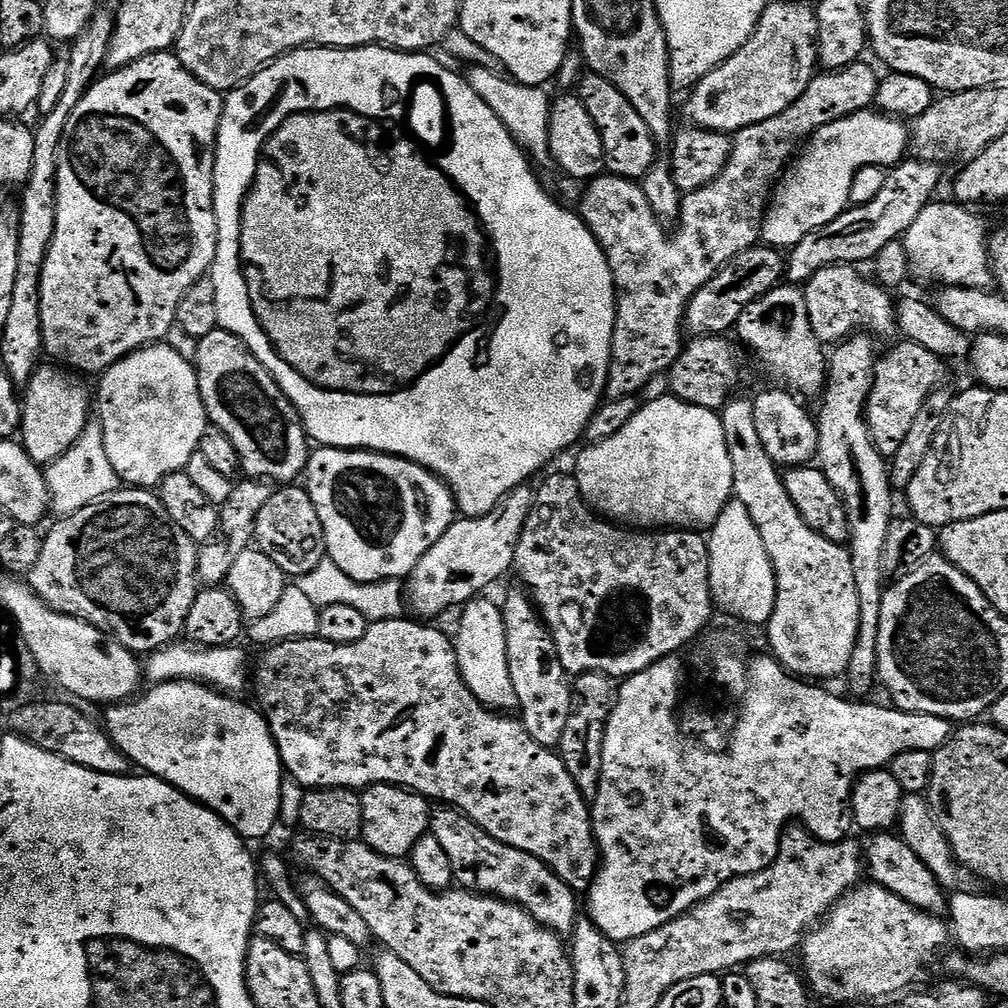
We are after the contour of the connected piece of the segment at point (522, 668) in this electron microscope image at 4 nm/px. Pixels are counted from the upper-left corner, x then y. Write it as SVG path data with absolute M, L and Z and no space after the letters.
M527 591L512 592L502 600L504 629L506 630L506 662L510 666L510 682L514 686L518 716L524 729L543 748L555 749L566 722L570 722L572 709L572 686L570 673L558 658L558 646L544 625L544 619L532 603Z

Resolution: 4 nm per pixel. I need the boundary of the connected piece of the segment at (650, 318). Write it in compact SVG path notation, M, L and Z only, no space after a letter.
M857 62L836 71L821 71L813 76L804 93L790 106L786 106L786 110L782 110L782 114L774 114L774 118L766 118L766 122L746 126L741 132L735 133L728 165L720 171L719 178L712 180L704 188L687 193L681 199L680 218L675 225L677 228L673 236L668 236L664 229L667 227L660 217L656 216L643 187L637 181L611 174L601 174L595 180L587 181L585 188L588 189L580 200L578 215L599 242L604 256L608 259L612 281L616 284L612 357L604 391L607 399L639 397L640 391L655 376L663 377L668 369L674 366L686 343L684 316L688 313L689 302L694 298L694 294L698 294L698 290L702 290L702 286L706 286L706 282L710 282L710 278L714 278L714 274L718 274L723 264L730 262L730 258L742 254L742 250L756 247L772 190L808 137L830 122L838 122L875 105L881 77L877 76L871 63L864 63Z

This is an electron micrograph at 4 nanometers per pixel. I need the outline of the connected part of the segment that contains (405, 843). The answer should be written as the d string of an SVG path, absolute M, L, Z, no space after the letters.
M373 784L363 789L360 801L364 823L363 843L371 846L378 854L395 860L411 857L414 842L429 835L429 801L408 788L400 788L396 784Z

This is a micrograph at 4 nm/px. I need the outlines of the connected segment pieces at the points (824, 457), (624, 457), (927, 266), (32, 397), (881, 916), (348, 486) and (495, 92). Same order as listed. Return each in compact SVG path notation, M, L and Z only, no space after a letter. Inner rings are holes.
M853 334L847 340L837 343L831 349L830 359L826 364L826 387L822 393L822 401L824 405L820 408L820 416L818 412L818 423L820 425L820 451L818 453L818 467L820 471L826 474L826 478L834 486L834 490L838 490L838 494L842 498L842 502L846 506L846 514L848 515L848 534L850 537L850 555L852 558L852 569L854 570L854 590L858 590L858 614L860 621L858 622L858 638L854 642L854 654L850 654L850 666L846 673L846 681L856 692L868 692L872 688L872 683L877 683L878 677L876 671L878 670L878 622L882 619L882 598L884 597L884 589L886 581L884 579L884 571L882 570L882 550L886 547L886 530L890 530L894 513L892 513L892 495L894 489L892 482L888 478L889 465L886 463L886 457L880 453L872 444L872 436L868 432L868 422L866 419L866 409L868 407L868 395L872 389L872 379L876 377L876 362L878 359L878 351L874 345L873 337L868 334Z
M665 394L665 396L660 396L657 400L652 400L649 404L645 403L640 407L634 414L634 418L630 418L630 422L626 422L626 426L622 426L622 430L618 430L618 434L597 444L589 443L587 447L581 450L580 457L576 460L576 469L574 469L578 490L593 512L617 525L627 526L632 530L708 530L716 523L718 514L722 514L728 501L733 499L734 466L730 466L730 450L726 450L724 427L719 415L711 408L687 404L679 400L677 396Z
M933 200L918 214L914 225L902 238L911 273L924 280L937 279L947 287L987 291L994 284L987 246L990 227L982 217L972 213L975 211L950 202Z
M52 362L41 363L31 382L26 386L23 397L24 423L22 425L22 443L35 464L47 466L57 460L84 432L90 423L88 407L94 404L90 388L84 385L85 377L67 367L57 366ZM56 367L56 368L55 368ZM28 392L28 396L27 396Z
M861 882L851 892L847 892L832 907L831 912L803 937L802 972L809 989L815 995L817 992L836 1004L852 1004L855 1000L876 1000L879 996L890 995L895 988L908 990L919 985L916 984L919 980L927 978L928 967L936 959L937 963L949 947L948 940L950 944L950 928L941 917L931 916L928 912L910 906L910 902L898 898L898 894L886 890L878 883Z
M317 447L308 458L306 487L322 518L327 559L363 584L411 576L422 554L450 530L458 516L452 489L440 477L387 452Z
M473 66L468 70L466 79L476 94L494 111L494 114L506 126L529 157L539 166L553 161L553 152L549 148L549 114L551 95L545 87L530 87L518 83L511 77L494 74L482 66ZM539 163L539 164L538 164Z

